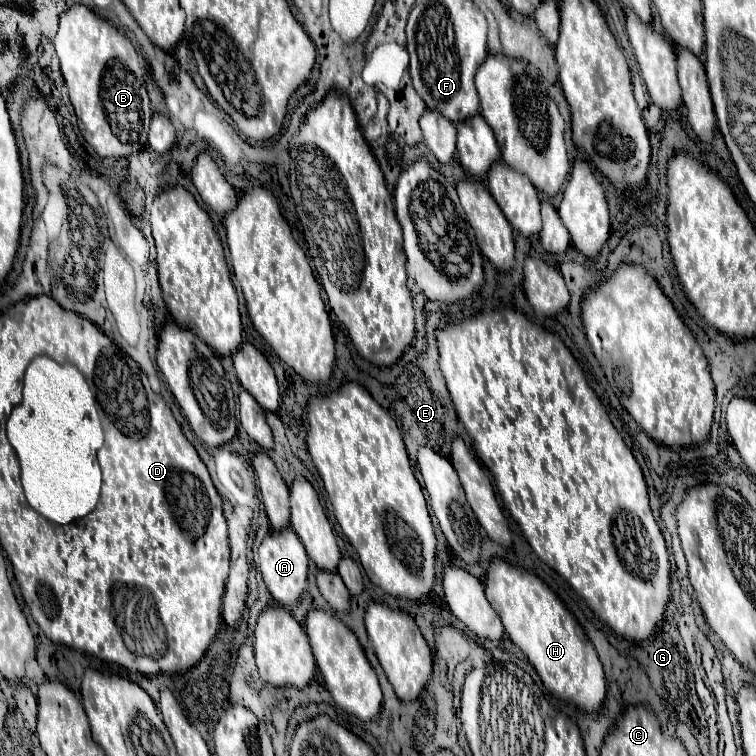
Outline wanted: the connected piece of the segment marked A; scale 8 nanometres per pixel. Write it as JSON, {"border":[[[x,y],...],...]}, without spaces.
{"border":[[[285,528],[281,532],[269,532],[267,538],[261,542],[257,556],[263,582],[267,584],[273,600],[279,606],[297,604],[307,590],[307,570],[309,570],[309,558],[305,556],[305,548],[301,548],[301,540],[297,540],[297,534],[291,528]]]}

